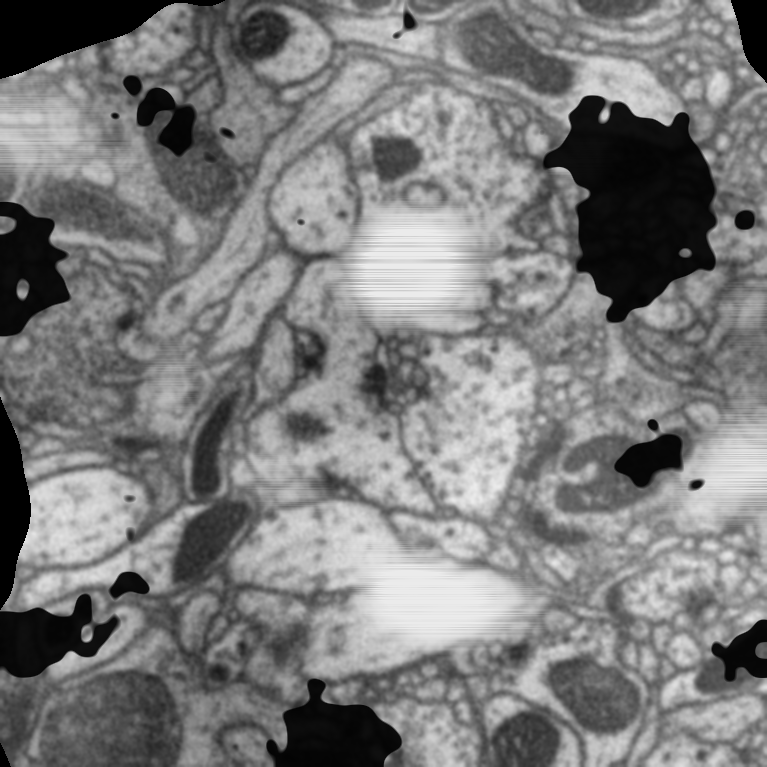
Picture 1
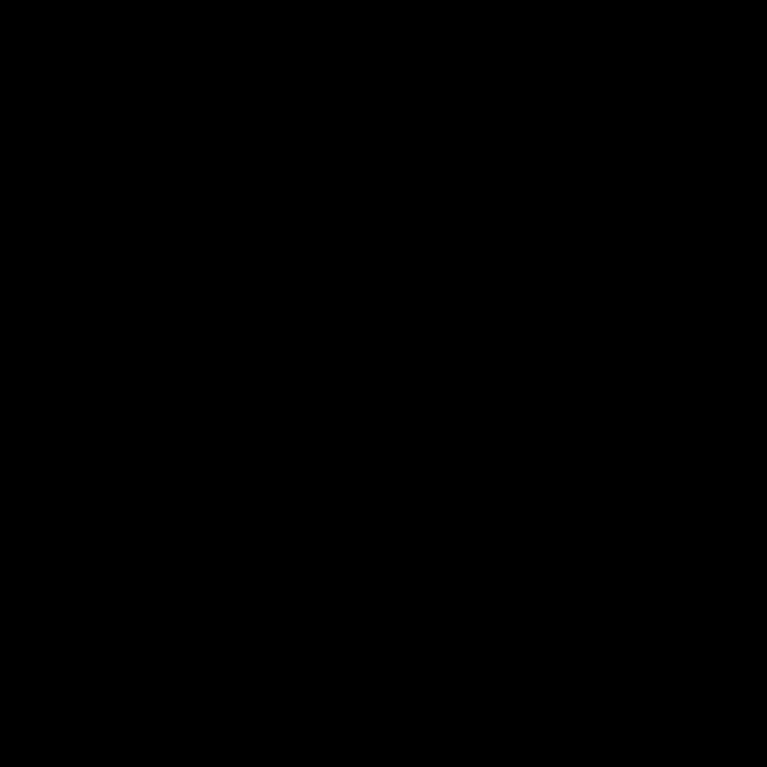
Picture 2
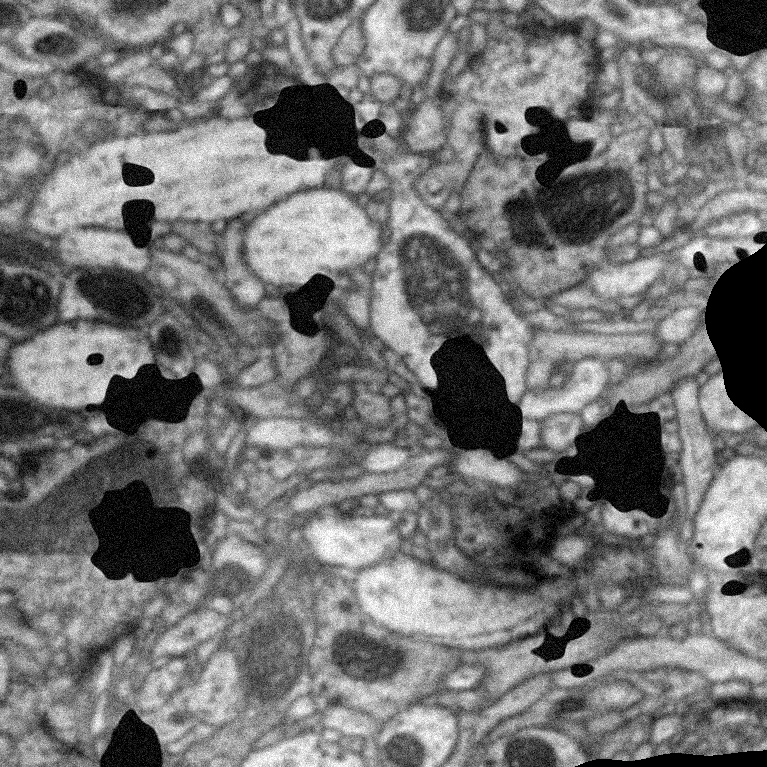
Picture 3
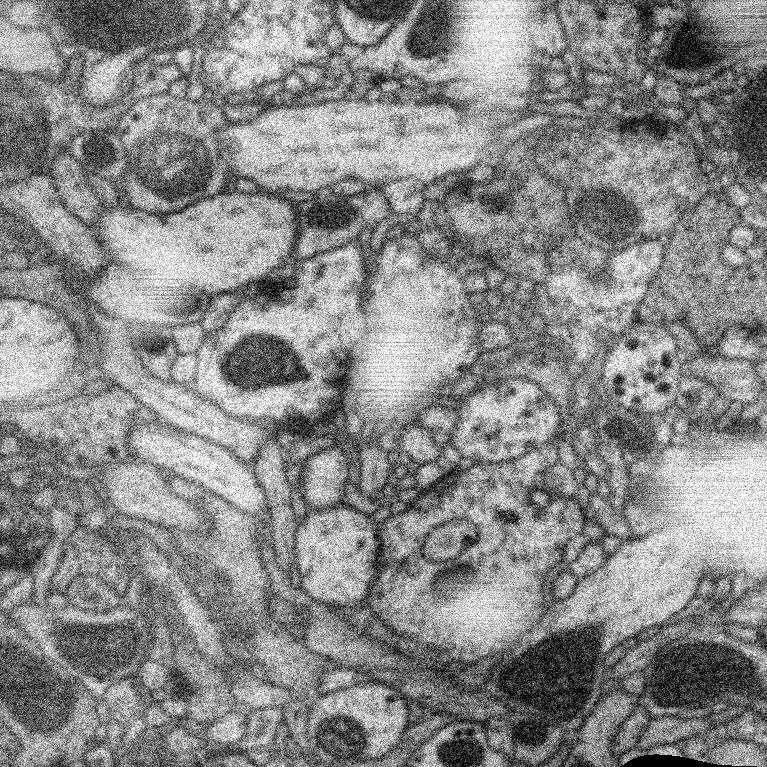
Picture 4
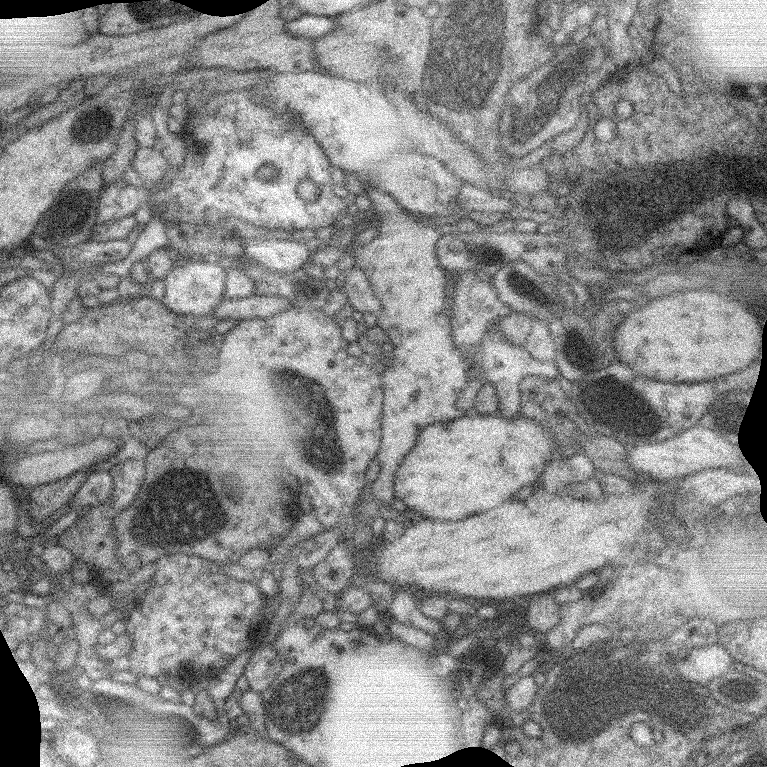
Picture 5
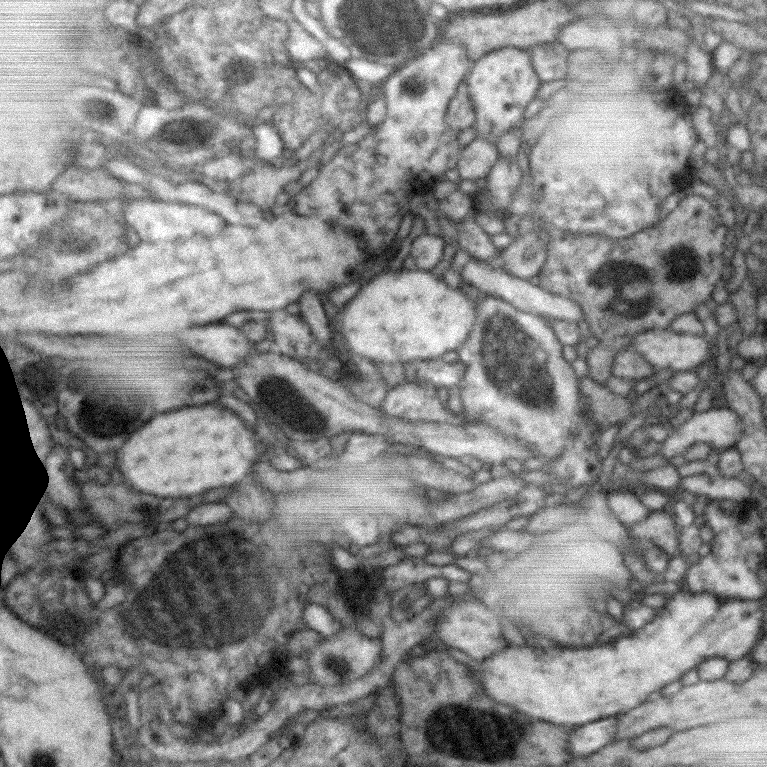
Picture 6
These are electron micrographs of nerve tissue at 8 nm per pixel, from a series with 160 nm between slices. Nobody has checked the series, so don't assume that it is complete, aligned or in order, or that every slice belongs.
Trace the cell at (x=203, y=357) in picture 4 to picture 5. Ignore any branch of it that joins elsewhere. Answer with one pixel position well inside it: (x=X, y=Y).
(x=425, y=372)

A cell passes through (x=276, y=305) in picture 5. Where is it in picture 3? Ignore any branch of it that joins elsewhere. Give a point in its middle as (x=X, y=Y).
(x=584, y=384)

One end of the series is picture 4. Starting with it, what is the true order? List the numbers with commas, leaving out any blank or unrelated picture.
4, 1, 5, 3, 6

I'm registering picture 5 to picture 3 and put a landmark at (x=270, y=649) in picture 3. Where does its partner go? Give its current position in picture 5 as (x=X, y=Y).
(x=471, y=60)

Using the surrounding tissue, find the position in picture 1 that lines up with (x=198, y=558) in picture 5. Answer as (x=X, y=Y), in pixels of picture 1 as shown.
(x=637, y=521)

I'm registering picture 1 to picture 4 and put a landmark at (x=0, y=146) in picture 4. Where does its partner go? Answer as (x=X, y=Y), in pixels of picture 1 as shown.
(x=123, y=715)

